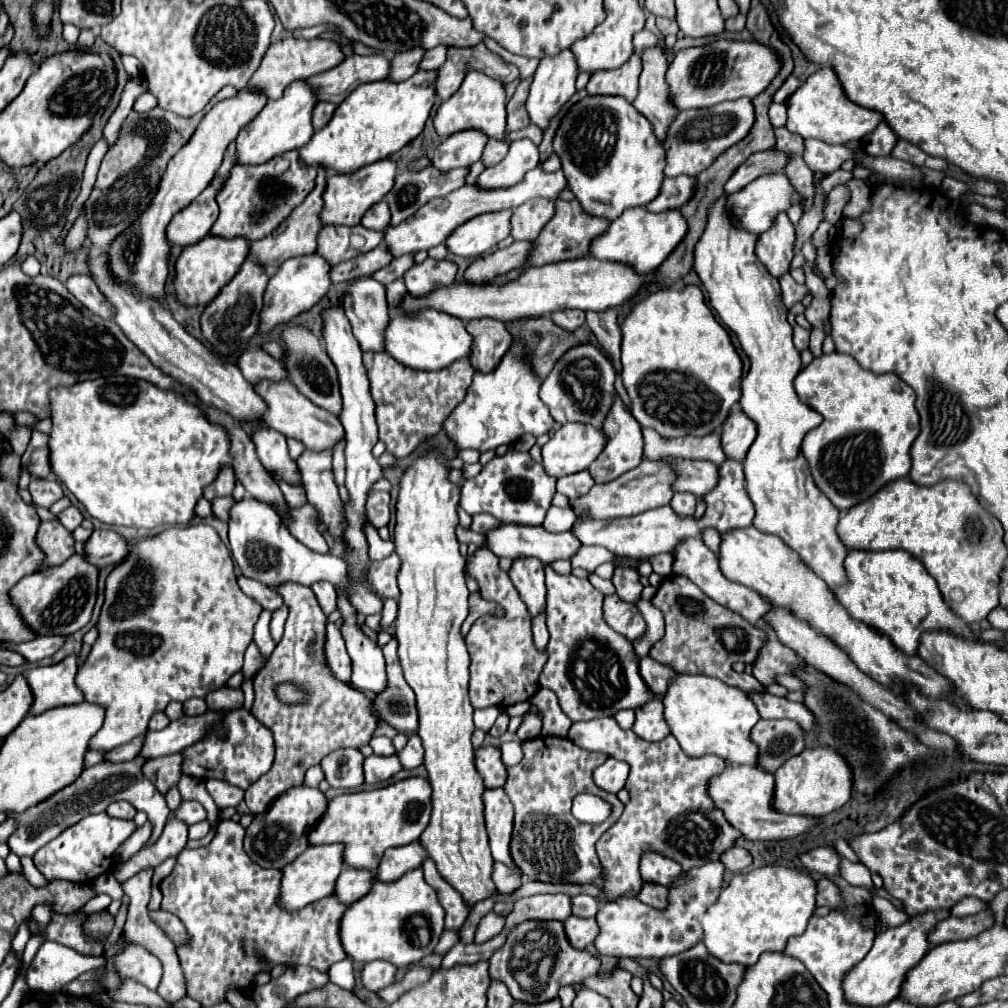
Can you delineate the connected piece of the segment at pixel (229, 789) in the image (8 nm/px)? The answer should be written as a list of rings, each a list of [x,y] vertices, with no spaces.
[[[208,779],[206,781],[206,791],[210,793],[210,797],[216,801],[218,809],[226,809],[226,807],[236,807],[242,799],[244,799],[244,791],[226,783],[226,781],[218,781],[218,779]]]

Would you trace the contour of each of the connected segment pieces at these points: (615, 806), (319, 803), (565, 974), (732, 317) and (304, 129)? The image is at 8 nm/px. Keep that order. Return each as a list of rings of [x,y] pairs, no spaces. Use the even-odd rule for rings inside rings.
[[[536,737],[522,743],[524,759],[508,769],[504,785],[506,795],[514,805],[514,831],[510,853],[522,875],[544,883],[578,883],[596,885],[604,877],[594,843],[598,837],[620,819],[624,805],[616,795],[598,789],[592,781],[592,769],[602,765],[608,755],[580,749],[564,737]],[[578,793],[592,793],[612,805],[612,813],[604,823],[586,825],[574,819],[572,799]]]
[[[304,785],[288,789],[264,813],[256,815],[252,825],[246,829],[246,839],[244,839],[246,853],[262,867],[282,869],[284,865],[292,863],[292,859],[296,859],[300,853],[304,853],[304,849],[310,847],[308,833],[320,821],[322,813],[326,813],[326,807],[328,799],[320,789]]]
[[[524,921],[508,935],[504,949],[498,949],[488,963],[490,977],[502,981],[514,1001],[524,1003],[552,1001],[558,997],[560,987],[582,983],[586,977],[596,975],[600,967],[600,959],[596,955],[574,949],[568,943],[560,921]]]
[[[728,193],[718,197],[708,209],[706,229],[694,249],[694,271],[708,291],[710,305],[720,315],[722,323],[736,333],[750,359],[750,371],[742,381],[740,405],[758,427],[758,437],[744,459],[746,489],[756,509],[752,525],[780,537],[798,553],[800,561],[834,591],[848,581],[844,569],[846,549],[836,535],[838,509],[820,493],[812,481],[808,463],[800,453],[804,435],[818,427],[822,417],[794,393],[792,383],[800,373],[802,363],[800,353],[792,343],[792,327],[786,321],[788,309],[782,303],[778,279],[766,271],[754,253],[758,235],[740,229],[730,219],[726,197]]]
[[[304,79],[288,85],[288,89],[284,89],[284,95],[280,99],[268,101],[264,105],[264,109],[258,113],[258,117],[240,131],[240,135],[236,139],[238,163],[258,165],[258,163],[266,163],[272,157],[282,155],[286,151],[304,147],[314,135],[312,109],[316,107],[316,103],[318,103],[316,91]]]

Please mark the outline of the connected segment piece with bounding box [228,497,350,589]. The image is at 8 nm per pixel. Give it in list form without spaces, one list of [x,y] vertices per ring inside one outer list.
[[[244,497],[230,509],[228,519],[228,539],[234,563],[240,567],[244,577],[256,579],[272,589],[284,585],[288,581],[310,587],[316,581],[330,581],[332,585],[346,587],[348,568],[340,556],[320,554],[310,551],[294,537],[280,537],[282,521],[278,513],[268,505],[252,497]]]

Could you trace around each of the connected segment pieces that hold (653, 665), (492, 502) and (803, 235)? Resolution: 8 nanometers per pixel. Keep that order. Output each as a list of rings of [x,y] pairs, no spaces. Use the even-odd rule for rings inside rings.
[[[648,655],[640,659],[640,677],[644,677],[644,683],[648,683],[648,689],[652,689],[652,697],[660,697],[666,691],[668,679],[672,679],[676,673],[672,667],[658,665],[658,661],[652,661]]]
[[[508,449],[506,455],[494,457],[488,465],[484,465],[478,477],[464,481],[460,505],[470,515],[484,511],[494,515],[502,523],[542,525],[554,493],[556,493],[556,479],[548,477],[540,463],[532,461],[528,453],[518,453],[514,449]]]
[[[816,171],[814,173],[814,205],[812,209],[804,211],[800,223],[796,225],[796,253],[802,249],[802,243],[818,229],[820,221],[824,219],[824,203],[826,203],[826,193],[820,187],[820,181],[826,177],[828,173]]]

